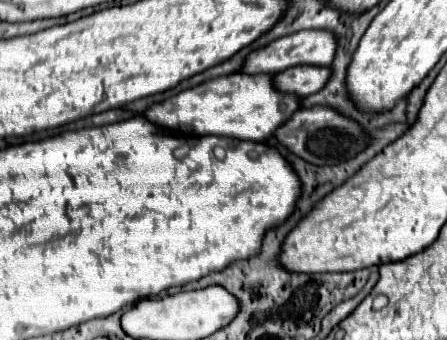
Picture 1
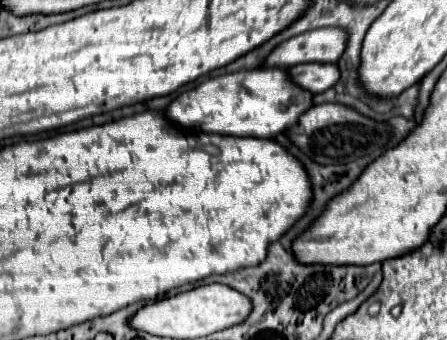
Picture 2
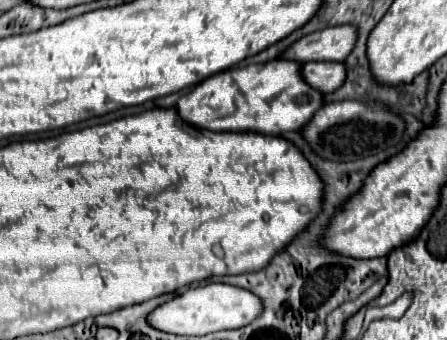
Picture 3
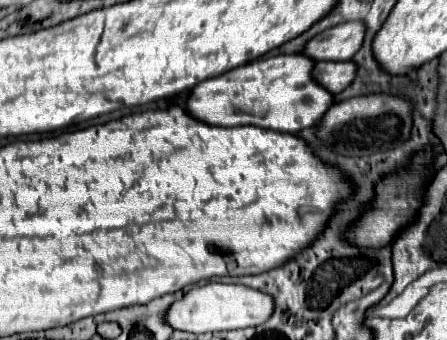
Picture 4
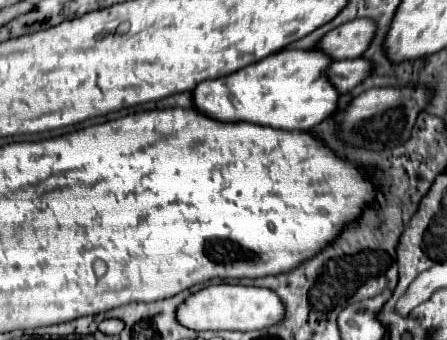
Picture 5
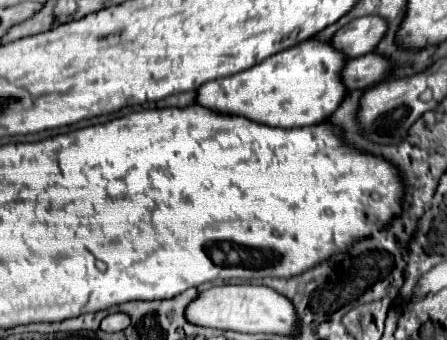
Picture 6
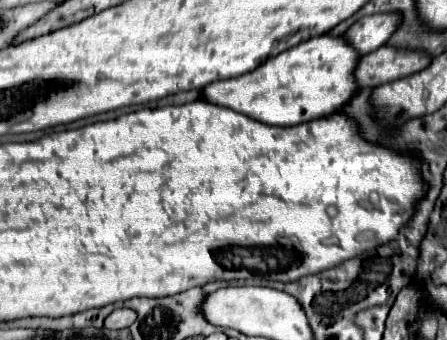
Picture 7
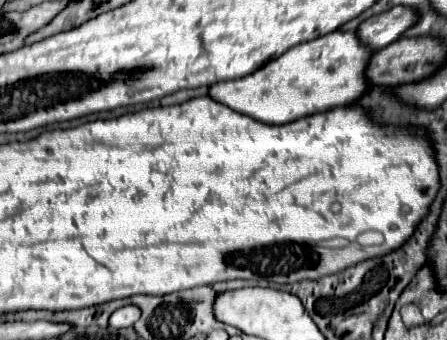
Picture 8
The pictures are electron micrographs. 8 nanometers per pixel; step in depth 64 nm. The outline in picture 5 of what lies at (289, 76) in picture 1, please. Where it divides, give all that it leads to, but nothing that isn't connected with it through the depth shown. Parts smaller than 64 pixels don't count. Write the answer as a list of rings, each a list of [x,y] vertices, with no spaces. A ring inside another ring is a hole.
[[[362,56],[356,60],[336,60],[328,70],[328,78],[338,92],[346,94],[356,88],[360,80],[368,78],[368,60],[364,60]]]

